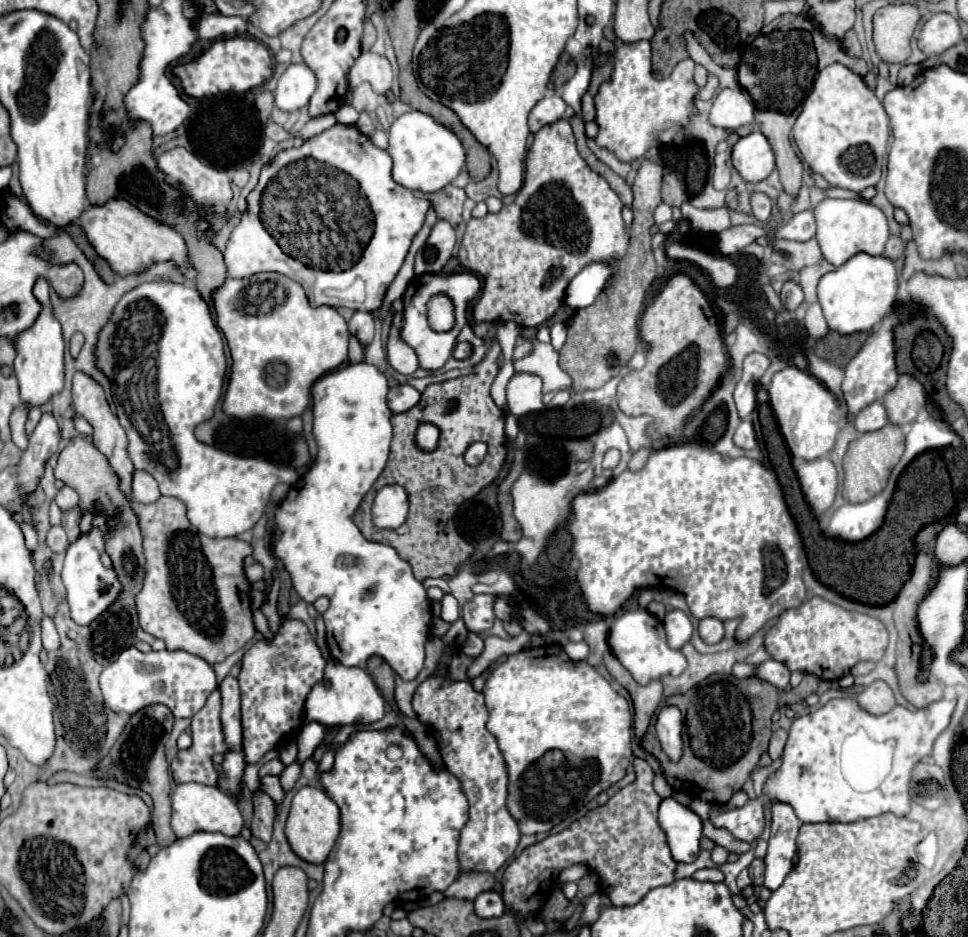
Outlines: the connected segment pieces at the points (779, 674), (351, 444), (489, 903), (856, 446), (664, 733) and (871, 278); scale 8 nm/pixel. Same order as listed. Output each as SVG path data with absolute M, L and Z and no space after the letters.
M772 658L762 662L762 664L758 664L754 676L760 678L760 680L770 682L776 688L788 688L788 682L790 682L790 670L784 664L772 660Z
M346 364L326 376L322 376L314 388L312 388L312 406L314 406L314 438L316 438L316 444L318 444L318 456L314 460L314 464L310 466L310 470L294 484L294 488L288 492L286 500L282 500L278 504L278 510L276 510L276 524L278 528L282 530L280 534L280 540L276 542L274 546L274 556L280 558L286 566L286 572L290 574L292 578L292 586L294 590L298 592L298 596L307 603L313 604L319 597L325 596L330 598L330 608L326 610L324 614L324 622L326 622L326 630L328 630L328 640L330 640L330 650L332 650L332 656L344 664L344 666L358 666L358 668L364 668L364 664L368 662L368 656L382 656L390 666L392 670L404 678L404 680L414 680L418 676L418 672L422 670L422 664L424 664L424 642L428 638L428 632L430 632L430 622L432 622L432 614L430 614L430 600L426 596L426 588L422 586L420 580L414 578L412 574L412 568L406 560L402 560L398 556L398 552L392 548L392 546L386 546L386 544L378 544L378 542L368 542L360 530L356 528L356 524L352 522L352 516L356 512L356 508L360 506L360 500L364 498L364 494L372 488L372 484L376 482L376 478L380 476L380 472L384 470L386 466L386 460L388 460L388 450L390 450L390 438L392 438L392 424L390 424L390 418L392 418L392 412L388 410L386 406L386 394L388 394L388 380L386 376L372 364Z
M482 892L474 900L474 908L480 918L500 918L504 912L508 912L502 896L496 892Z
M886 424L876 432L864 432L856 440L852 440L844 456L844 498L848 502L866 502L872 496L880 494L880 490L884 488L884 478L888 478L890 470L896 466L902 452L904 432L900 430L900 426L894 424Z
M664 706L656 716L656 734L662 750L672 762L678 762L684 754L684 714L678 706Z
M854 254L848 262L840 268L824 274L818 284L818 302L822 306L824 318L830 330L840 334L854 334L854 332L868 332L876 326L886 312L896 302L898 292L898 268L894 260L884 256L870 256L870 254Z

